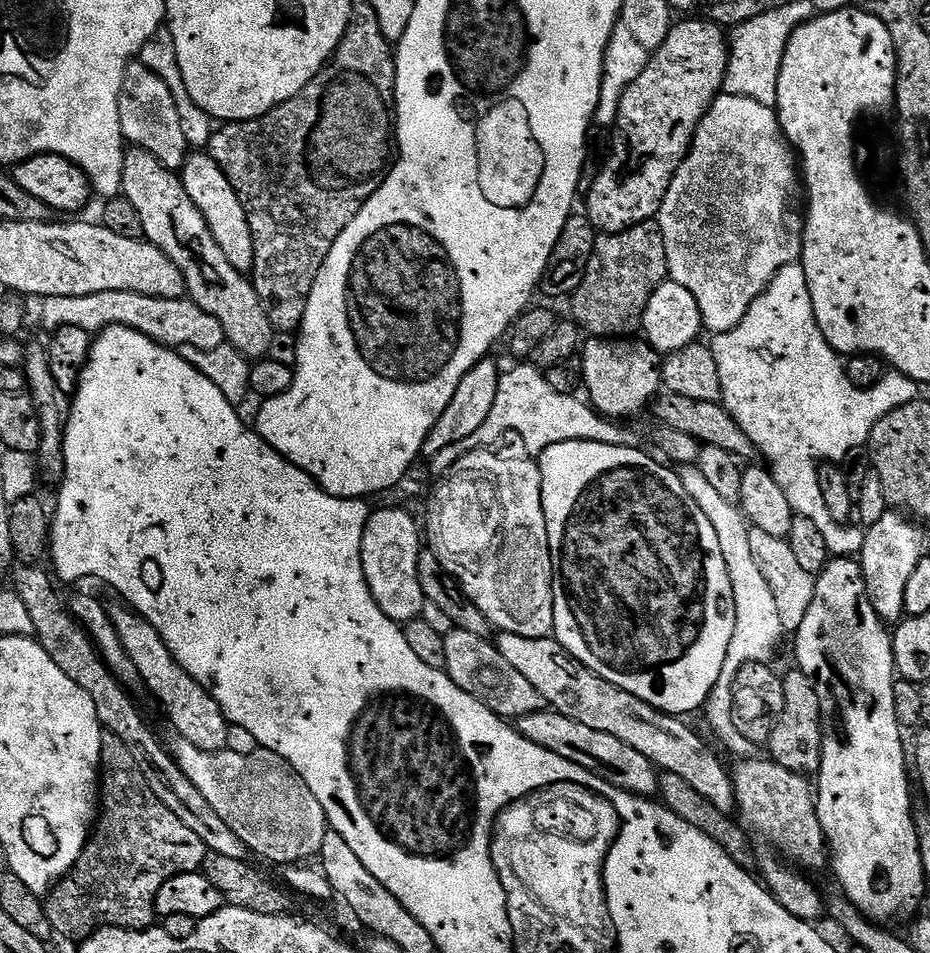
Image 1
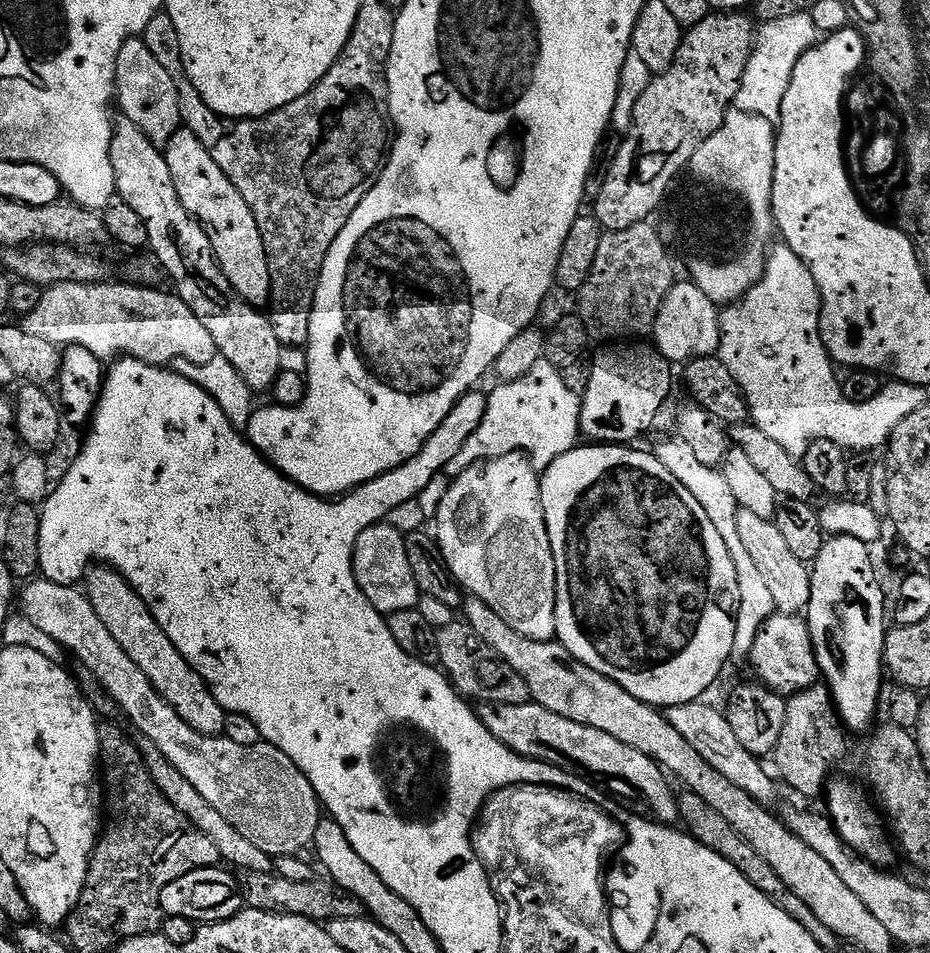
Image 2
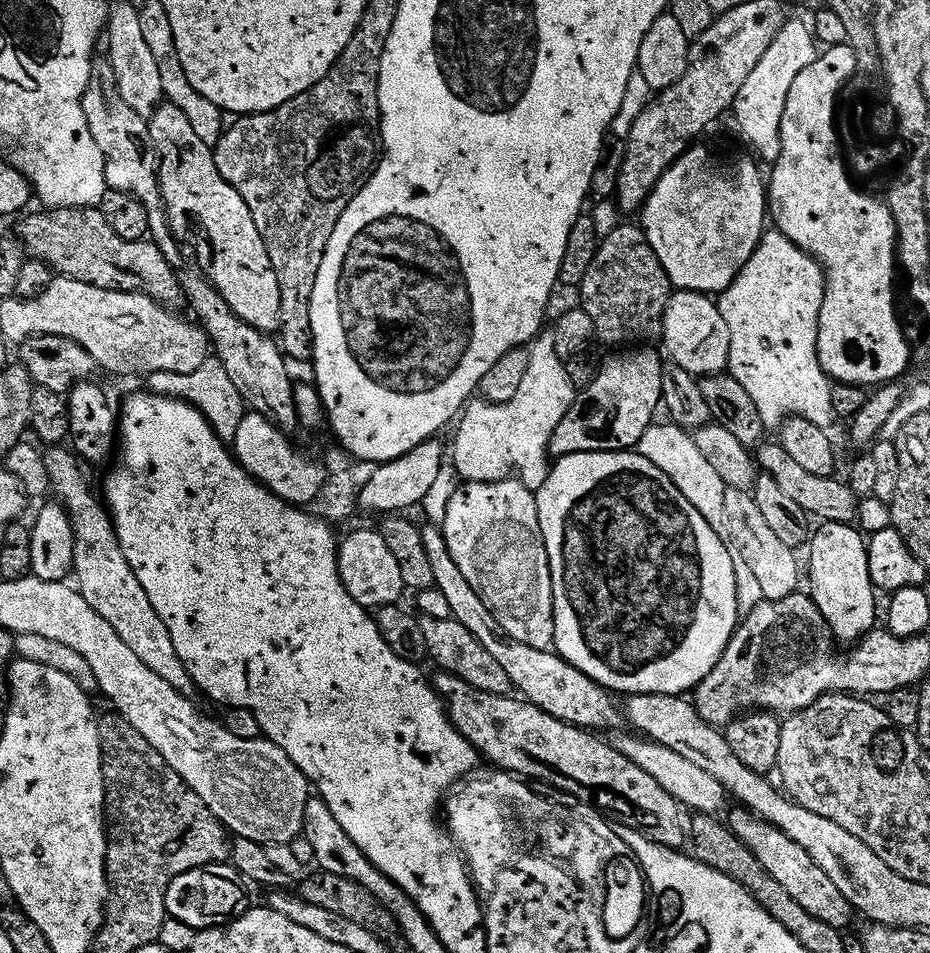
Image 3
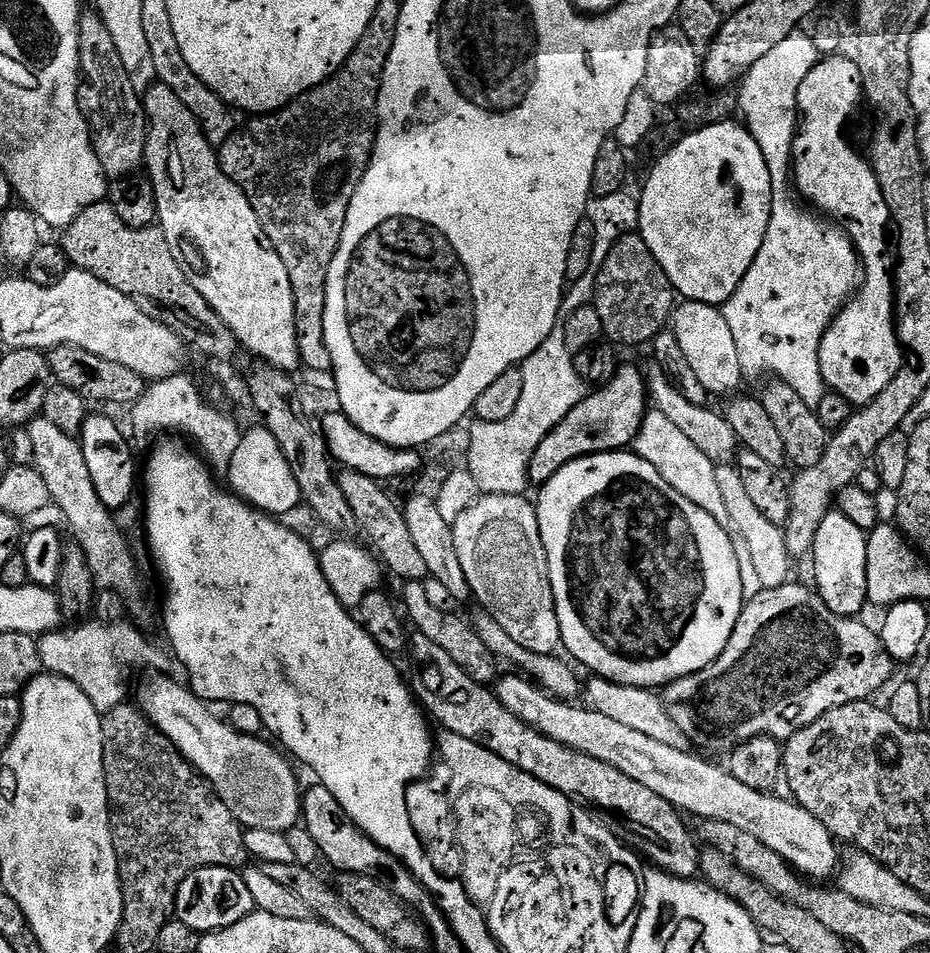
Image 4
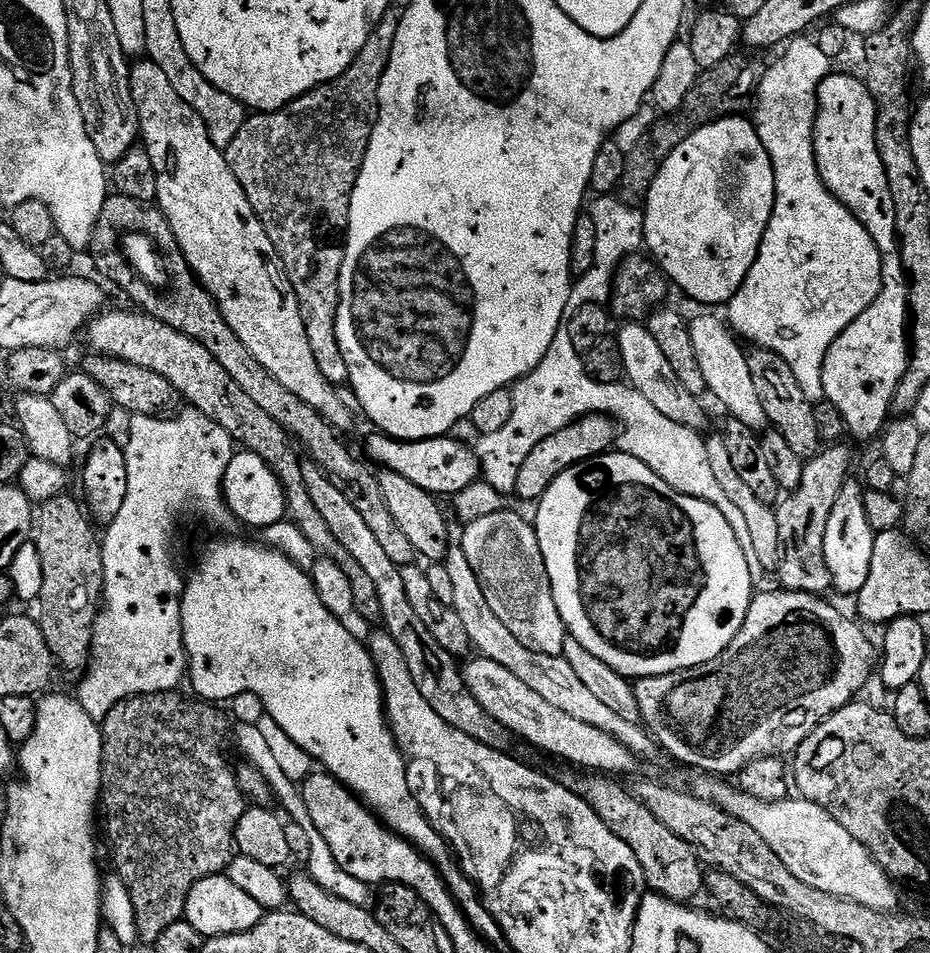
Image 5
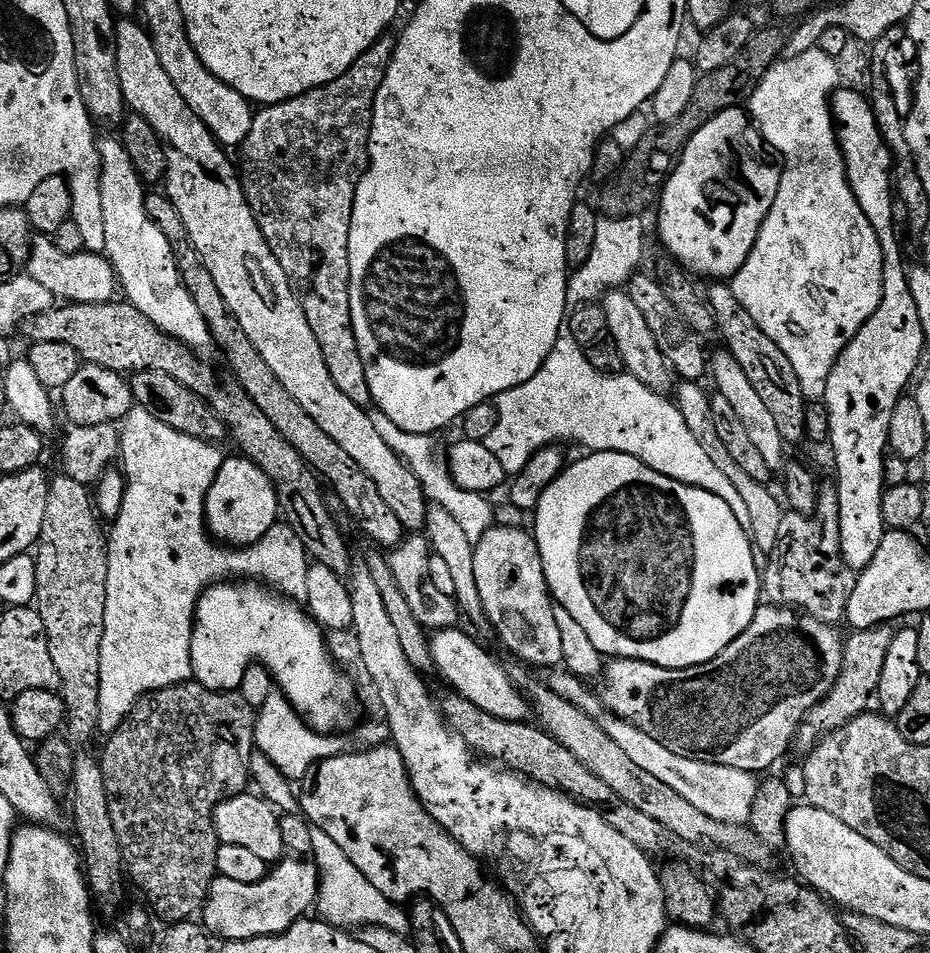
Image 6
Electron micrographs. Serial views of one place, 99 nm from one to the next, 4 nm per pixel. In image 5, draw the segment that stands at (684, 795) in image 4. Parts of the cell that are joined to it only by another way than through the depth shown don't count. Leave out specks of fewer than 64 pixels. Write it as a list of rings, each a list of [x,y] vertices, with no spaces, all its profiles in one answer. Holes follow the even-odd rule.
[[[469,659],[469,664],[463,665],[466,686],[474,694],[474,698],[478,698],[482,710],[486,710],[501,726],[508,729],[513,737],[520,739],[521,736],[526,743],[533,744],[534,747],[565,760],[568,766],[575,766],[580,770],[620,774],[616,772],[628,772],[638,764],[638,757],[629,748],[622,746],[618,738],[606,734],[606,730],[598,730],[598,726],[590,726],[578,718],[570,718],[570,714],[565,714],[552,703],[545,702],[535,690],[526,686],[526,682],[520,681],[515,674],[510,674],[510,670],[498,666],[498,662],[475,659]],[[716,778],[701,780],[704,781],[701,782],[700,789],[698,789],[700,799],[712,801],[726,814],[738,818],[738,822],[746,822],[746,826],[758,830],[758,834],[770,846],[770,850],[774,850],[774,854],[778,854],[778,858],[782,858],[782,862],[786,862],[786,868],[790,870],[790,874],[797,876],[801,882],[814,886],[814,890],[826,890],[826,894],[838,894],[838,898],[853,900],[862,906],[870,906],[872,910],[879,912],[894,912],[901,907],[899,905],[900,892],[896,889],[899,887],[888,875],[886,869],[869,854],[866,846],[862,846],[862,842],[858,842],[858,838],[850,838],[850,833],[829,812],[822,810],[822,806],[803,798],[762,802],[750,794],[741,792],[739,787],[732,785],[731,788],[728,785],[731,783],[721,782]]]

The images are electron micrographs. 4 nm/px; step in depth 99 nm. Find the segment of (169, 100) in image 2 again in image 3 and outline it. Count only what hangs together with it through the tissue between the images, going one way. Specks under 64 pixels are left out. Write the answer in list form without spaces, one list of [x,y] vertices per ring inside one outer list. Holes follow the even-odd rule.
[[[134,3],[111,5],[106,25],[106,44],[108,52],[106,59],[114,66],[114,78],[118,78],[118,94],[125,100],[137,114],[151,118],[156,109],[165,103],[162,90],[162,77],[158,71],[158,61],[154,58],[154,50],[146,43],[142,34],[140,9]]]

